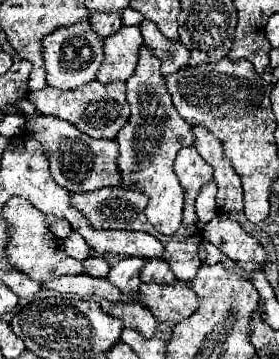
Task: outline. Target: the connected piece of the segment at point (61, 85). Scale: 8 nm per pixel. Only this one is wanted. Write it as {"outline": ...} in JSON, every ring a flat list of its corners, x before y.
{"outline":[[87,18,65,28,57,28,53,34,43,38,43,60,45,60,45,70,47,70,47,84,53,88,75,90,95,80,103,58,105,58,103,38,95,34]]}

